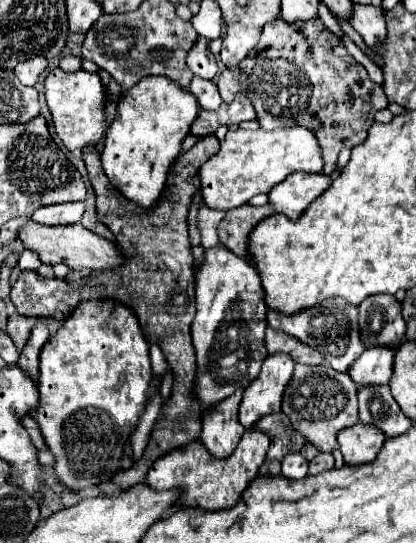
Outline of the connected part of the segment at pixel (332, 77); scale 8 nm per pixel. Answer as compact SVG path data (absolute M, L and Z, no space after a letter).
M319 16L311 18L311 22L295 24L275 18L275 22L263 28L255 50L251 50L235 70L225 68L219 74L217 86L225 102L237 92L247 94L263 130L289 126L305 126L311 130L321 146L325 162L323 174L335 170L337 156L343 148L365 142L375 112L389 104L383 88L347 54L341 38L331 34Z

